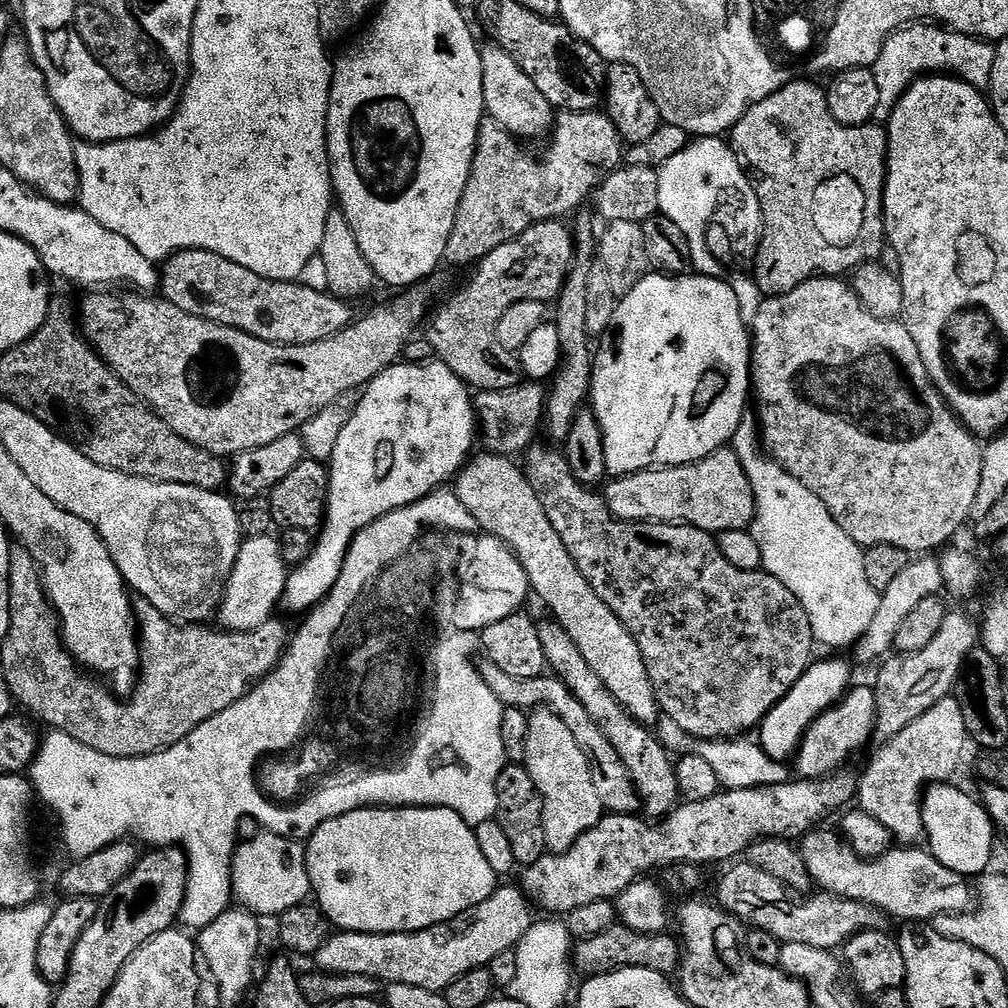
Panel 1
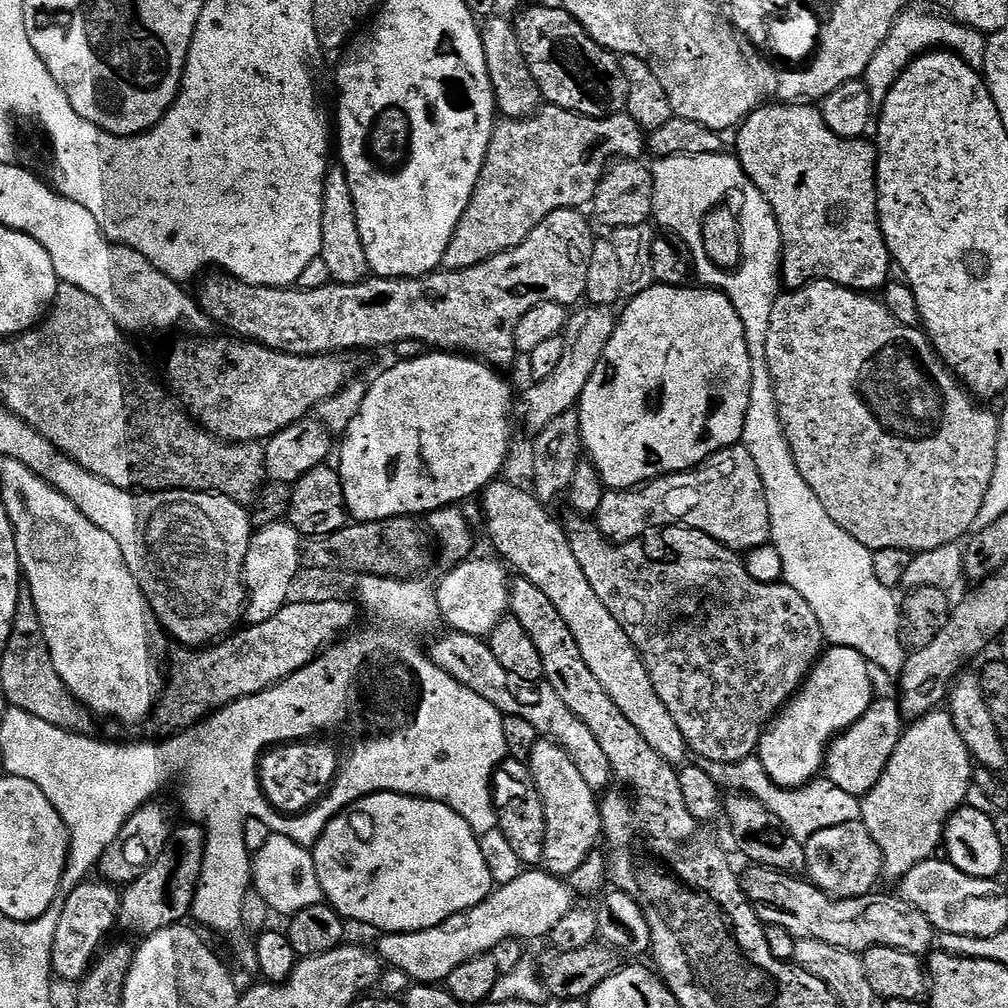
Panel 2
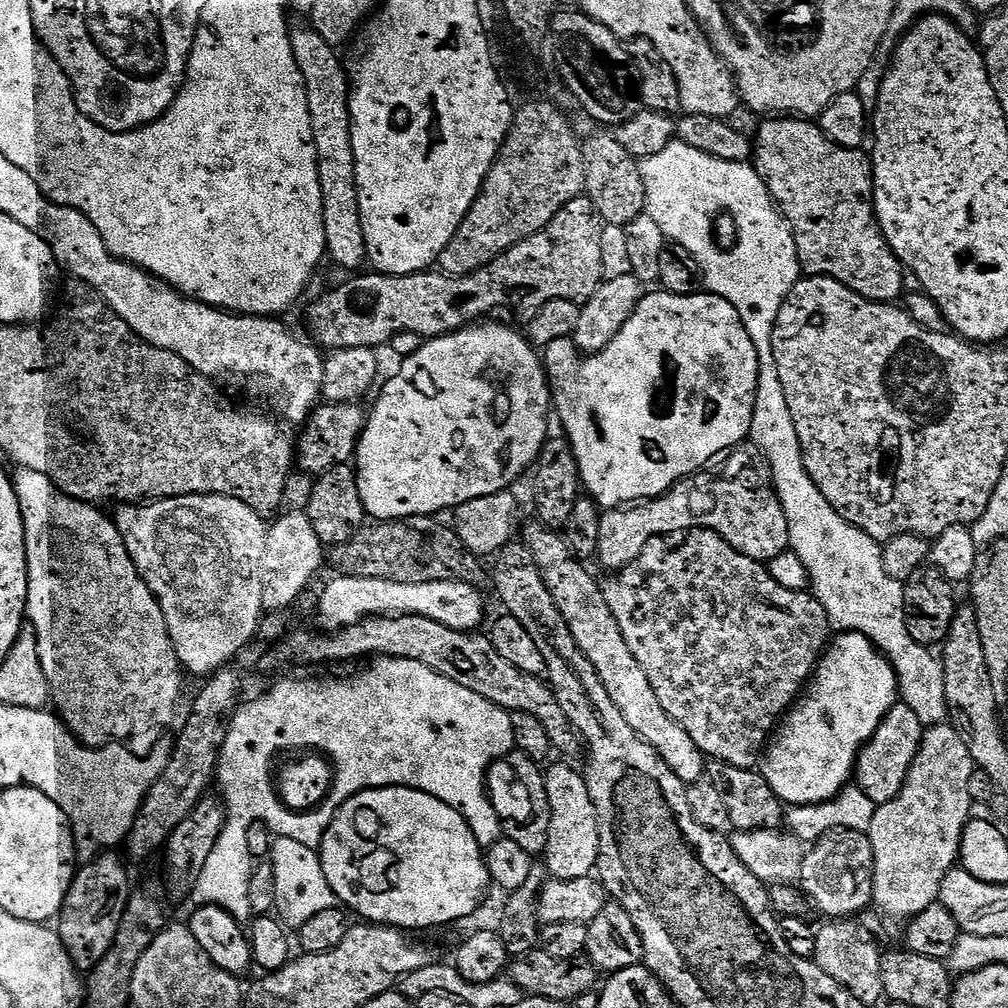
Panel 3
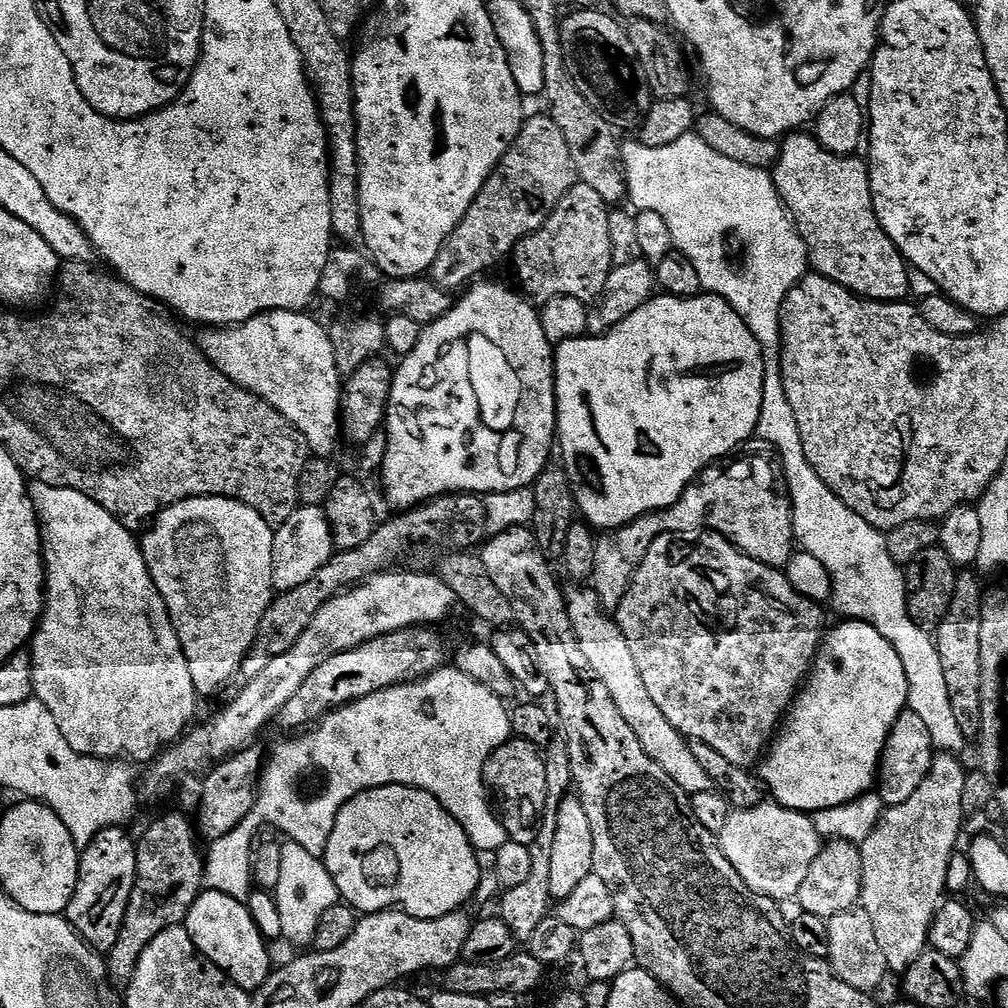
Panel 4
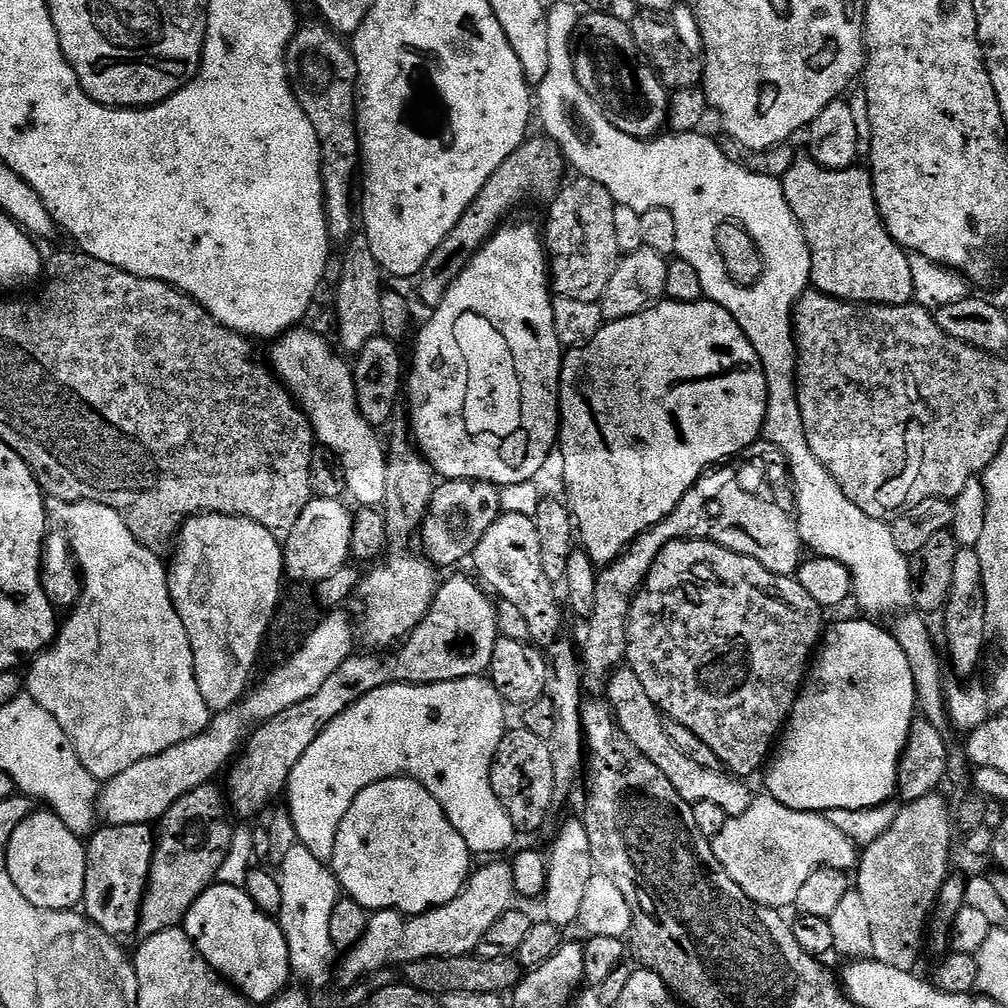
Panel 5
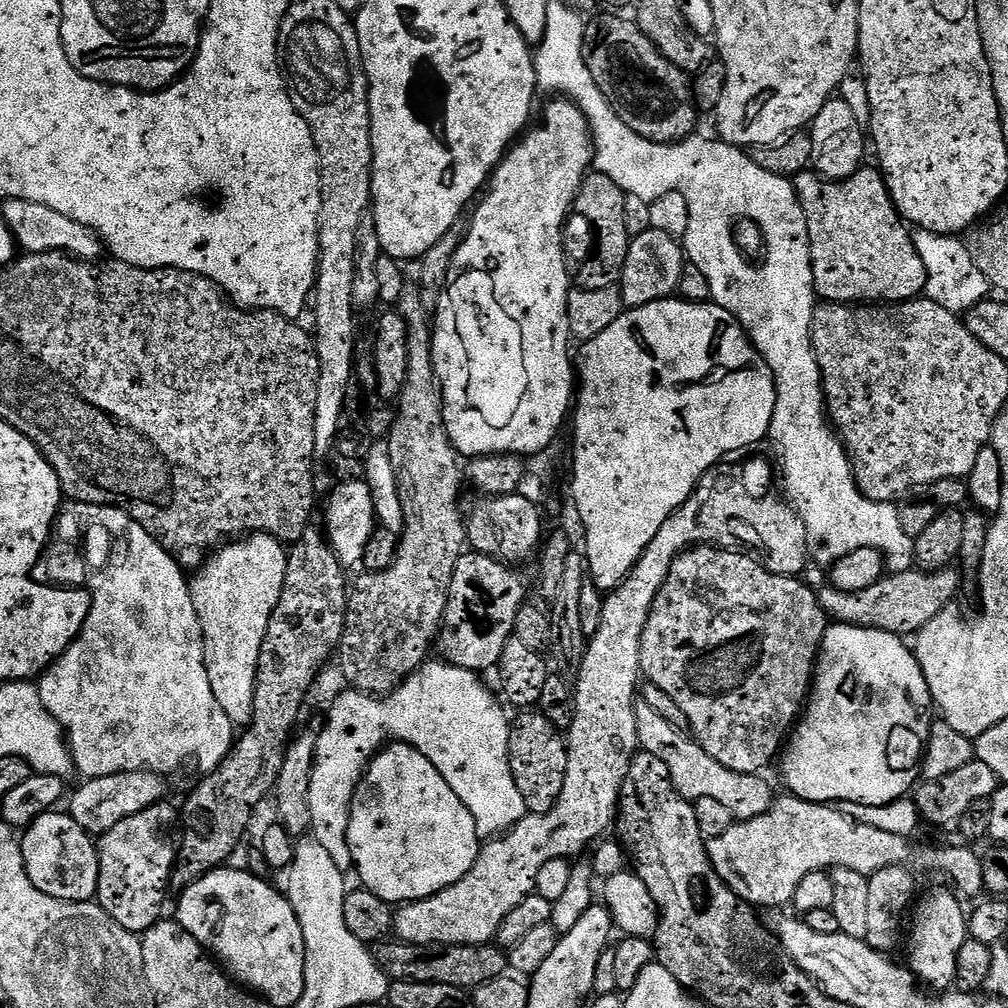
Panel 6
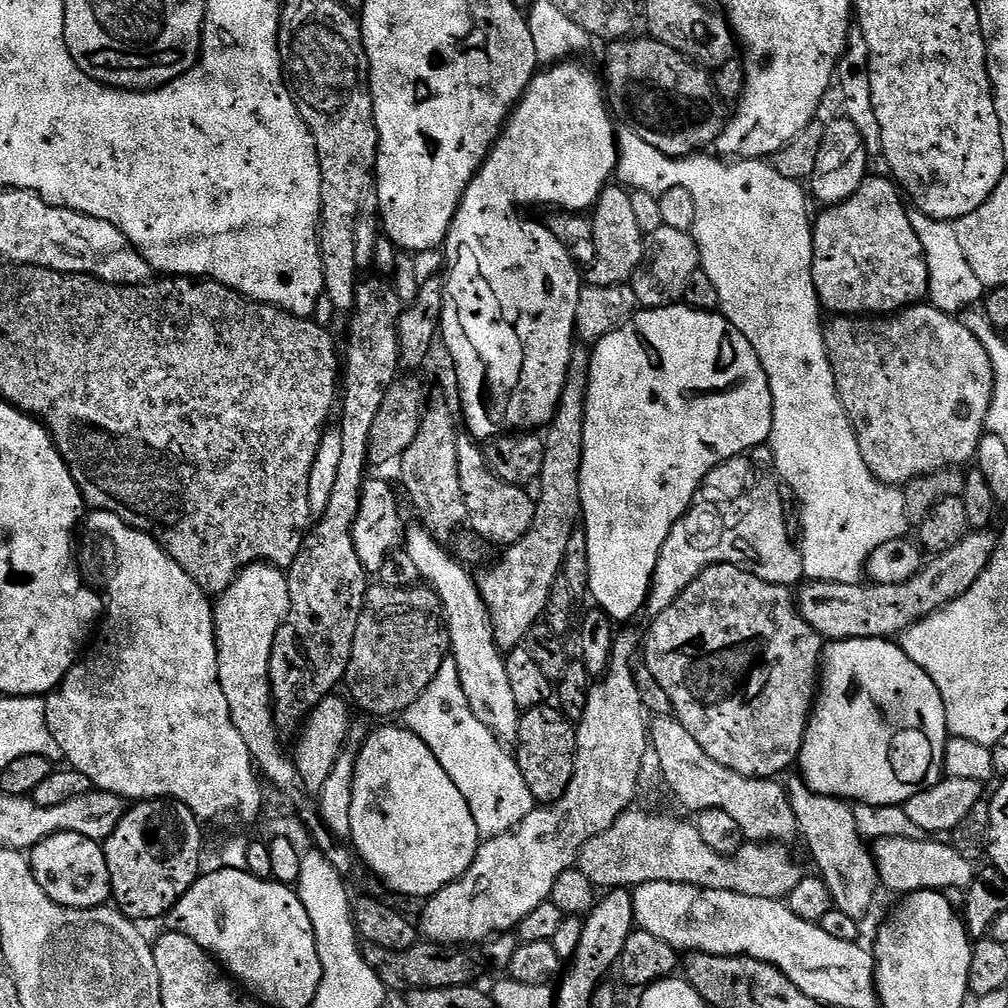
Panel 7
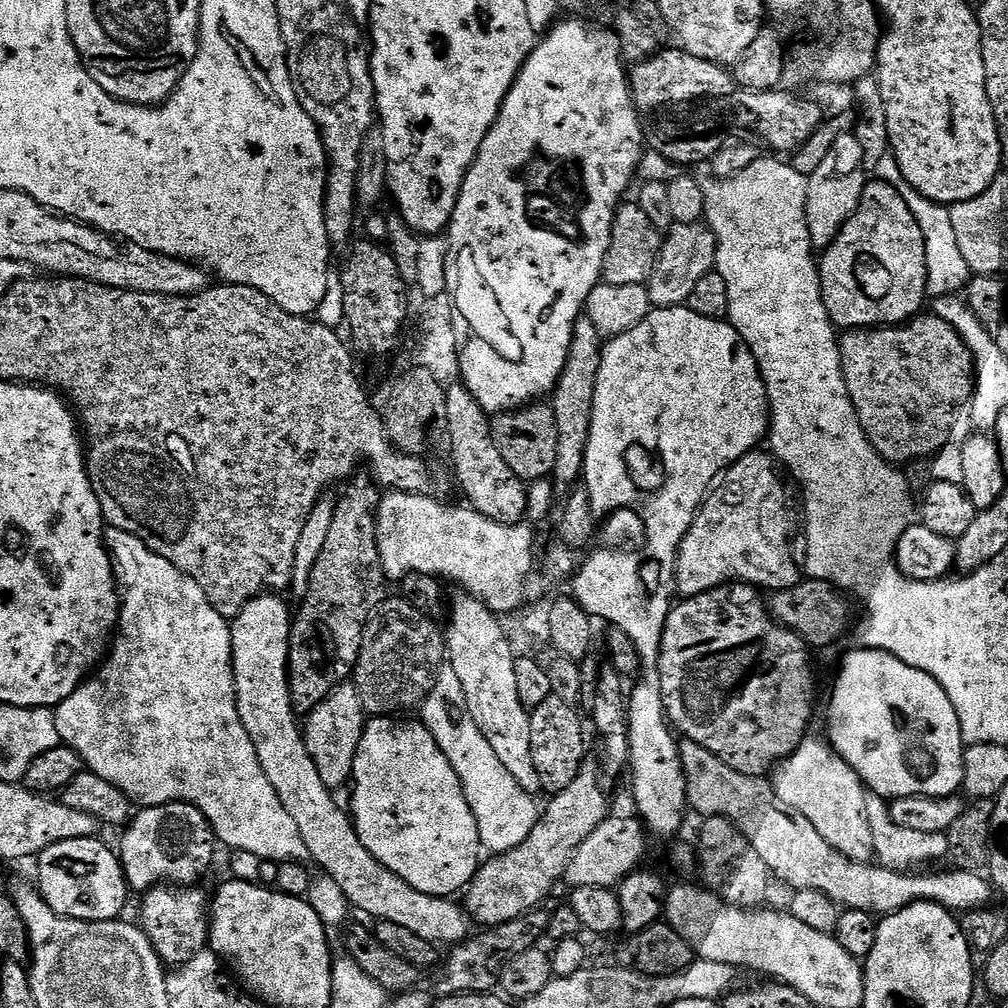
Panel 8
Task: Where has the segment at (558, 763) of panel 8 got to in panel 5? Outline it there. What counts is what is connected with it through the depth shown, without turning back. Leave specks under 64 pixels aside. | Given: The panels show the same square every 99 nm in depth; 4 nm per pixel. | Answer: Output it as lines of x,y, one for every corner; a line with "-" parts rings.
523,726
505,731
492,765
494,794
510,814
521,833
536,832
548,820
548,811
554,808
554,762
550,762
548,741
530,734

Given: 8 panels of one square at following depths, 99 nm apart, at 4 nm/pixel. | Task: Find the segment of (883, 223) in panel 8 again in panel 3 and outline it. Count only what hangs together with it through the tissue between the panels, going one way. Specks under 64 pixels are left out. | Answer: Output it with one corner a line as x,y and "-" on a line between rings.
780,114
775,118
768,118
757,132
754,132
754,167
757,174
764,180
768,187
768,193
776,201
776,207
780,209
788,225
792,227
792,233
796,239
796,249
800,259
801,269
810,276
829,276
838,282
842,282
850,290
854,290
862,298
878,300
881,302
896,302
905,295
902,282
904,265
894,254
892,247
886,242
886,238
880,229
880,223
876,218
876,205
872,202
872,161
861,149
838,146
829,136
824,135
819,123
808,118
797,118
792,114

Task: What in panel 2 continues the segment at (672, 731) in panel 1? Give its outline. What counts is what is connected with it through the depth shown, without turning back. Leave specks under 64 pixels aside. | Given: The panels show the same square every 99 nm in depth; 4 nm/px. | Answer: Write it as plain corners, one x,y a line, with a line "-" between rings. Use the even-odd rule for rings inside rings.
751,756
739,760
738,763
724,764
701,761
701,768
713,778
716,784
728,790
740,791
756,797
775,817
782,822
785,832
802,845
810,840
819,830
830,829
831,826
848,825
860,820
861,799
834,786
826,778
817,778
800,788
778,787
766,774
759,757
-
728,787
728,788
727,788

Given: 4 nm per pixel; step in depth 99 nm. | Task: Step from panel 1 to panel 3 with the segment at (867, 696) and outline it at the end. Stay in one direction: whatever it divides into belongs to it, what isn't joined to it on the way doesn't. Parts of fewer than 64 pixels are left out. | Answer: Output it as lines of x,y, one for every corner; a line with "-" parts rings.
902,702
892,705
884,721
878,726
876,733
864,743
860,749
859,756
856,757
854,769
854,784
865,792
866,797
877,806
890,802
902,790
906,782
906,774
924,737
926,726
918,722
918,717
914,715
914,710

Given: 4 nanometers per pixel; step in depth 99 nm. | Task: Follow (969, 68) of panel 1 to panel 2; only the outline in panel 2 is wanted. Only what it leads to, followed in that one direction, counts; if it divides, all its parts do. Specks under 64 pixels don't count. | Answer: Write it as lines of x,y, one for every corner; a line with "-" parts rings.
905,10
894,22
886,42
878,46
878,54
870,58
870,66
866,66
862,77
864,85
870,90
870,102
873,109
878,110
884,105
886,94
894,86
894,82
908,69
908,65
918,56
933,50
947,50
961,56
972,68
980,70
984,66
984,55
988,41
985,33
967,28
965,24
959,24
957,20
947,15
935,16
932,12
916,12
917,10

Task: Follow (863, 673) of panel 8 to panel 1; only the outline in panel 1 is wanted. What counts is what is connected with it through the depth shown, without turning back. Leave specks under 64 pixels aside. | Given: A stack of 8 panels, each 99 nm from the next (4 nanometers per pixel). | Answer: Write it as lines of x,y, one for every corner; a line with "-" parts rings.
817,659
808,665
808,669
802,674
802,678
798,678
794,687
768,711
767,716
758,725
758,733
760,732
758,743
772,760
787,761
787,756
789,755
789,759
799,749
800,741
804,739
804,733
807,732
812,723
828,709
835,708
849,691
850,683
848,684
848,679
852,676
851,670
840,660
819,660

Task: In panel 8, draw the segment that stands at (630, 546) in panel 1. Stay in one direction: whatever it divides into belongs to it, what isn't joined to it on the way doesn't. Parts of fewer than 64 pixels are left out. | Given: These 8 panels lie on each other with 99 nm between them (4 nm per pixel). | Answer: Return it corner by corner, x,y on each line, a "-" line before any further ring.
729,582
719,584
708,592
703,592
697,596
690,596
681,599
680,605
673,607
668,613
668,621
664,626
664,633
661,636
660,655
658,665
660,664
660,676
658,683
660,693
664,699
664,710
671,727
685,740
692,740
698,746
710,750
726,766
738,770
747,776
763,777
765,773
773,767
774,761
778,762
788,756
800,741
805,739
808,723
812,720
812,672
808,669
809,645
805,644
804,639
792,632
790,629
781,626
774,619
769,605
760,596
753,585
741,584
739,582

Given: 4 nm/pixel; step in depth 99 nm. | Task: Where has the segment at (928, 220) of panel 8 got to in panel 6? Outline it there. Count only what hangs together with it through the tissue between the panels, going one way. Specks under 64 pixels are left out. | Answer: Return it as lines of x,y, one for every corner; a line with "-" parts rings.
918,228
912,232
912,241
926,266
927,286
924,294
928,300
950,313
962,316
989,297
989,282
974,265
967,245
959,237
934,234

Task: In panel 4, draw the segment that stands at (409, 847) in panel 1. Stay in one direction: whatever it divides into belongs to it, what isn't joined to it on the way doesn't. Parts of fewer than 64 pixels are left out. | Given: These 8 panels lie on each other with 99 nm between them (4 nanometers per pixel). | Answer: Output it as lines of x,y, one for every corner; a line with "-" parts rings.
387,784
381,788
368,788
364,792
358,793
350,802
346,802
346,806
342,806
336,816
334,830
330,830
330,842
326,842
322,859
330,878
334,878
334,886
339,899
343,903
352,905
360,914
399,909
399,911
408,912
414,918
422,918
423,920
426,918
442,918
451,912
461,911
465,907
464,903
475,894
476,887
480,884
481,857
473,848
466,830
462,830
460,823
445,810
442,802
438,802
438,798
434,798
434,794
430,794
421,788
411,788
401,784

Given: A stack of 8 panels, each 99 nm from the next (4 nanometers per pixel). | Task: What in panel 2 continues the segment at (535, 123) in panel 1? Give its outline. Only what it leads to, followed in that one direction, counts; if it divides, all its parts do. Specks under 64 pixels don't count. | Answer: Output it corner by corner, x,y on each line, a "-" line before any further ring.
490,15
480,24
480,37
484,43
488,73
499,115
509,120
523,120
541,107
542,97
536,79
530,74
524,61
515,23
500,15

